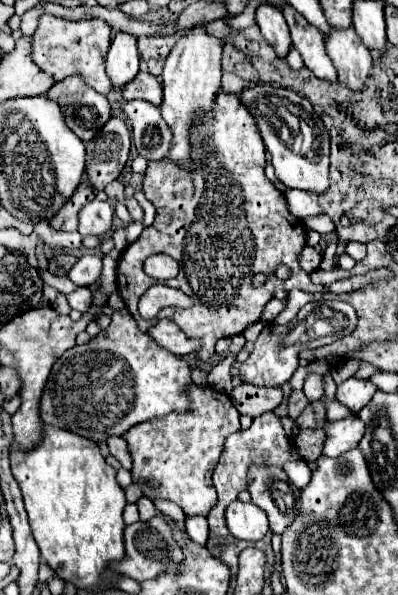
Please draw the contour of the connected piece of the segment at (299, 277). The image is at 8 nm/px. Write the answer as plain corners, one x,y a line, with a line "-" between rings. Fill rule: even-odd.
218,91
210,121
192,129
190,165
180,169
162,159
160,163
148,163
144,175
144,195
156,207
156,219
142,231
134,245
124,249
118,263
118,291
140,331
148,333
160,319
170,319
190,339
200,341
196,349
200,361
208,361
214,355
218,339
238,335
256,323
276,289
320,291
298,263
306,247
306,225
288,211
284,195
266,179
264,155
264,143
254,117
242,107
238,95
-
158,253
178,261
180,273
174,279
158,281
144,273
144,261
-
278,265
292,269
288,279
274,275
-
258,273
266,275
264,293
252,285
-
156,283
180,289
194,305
188,309
166,307
154,319
142,319
138,315
138,299

